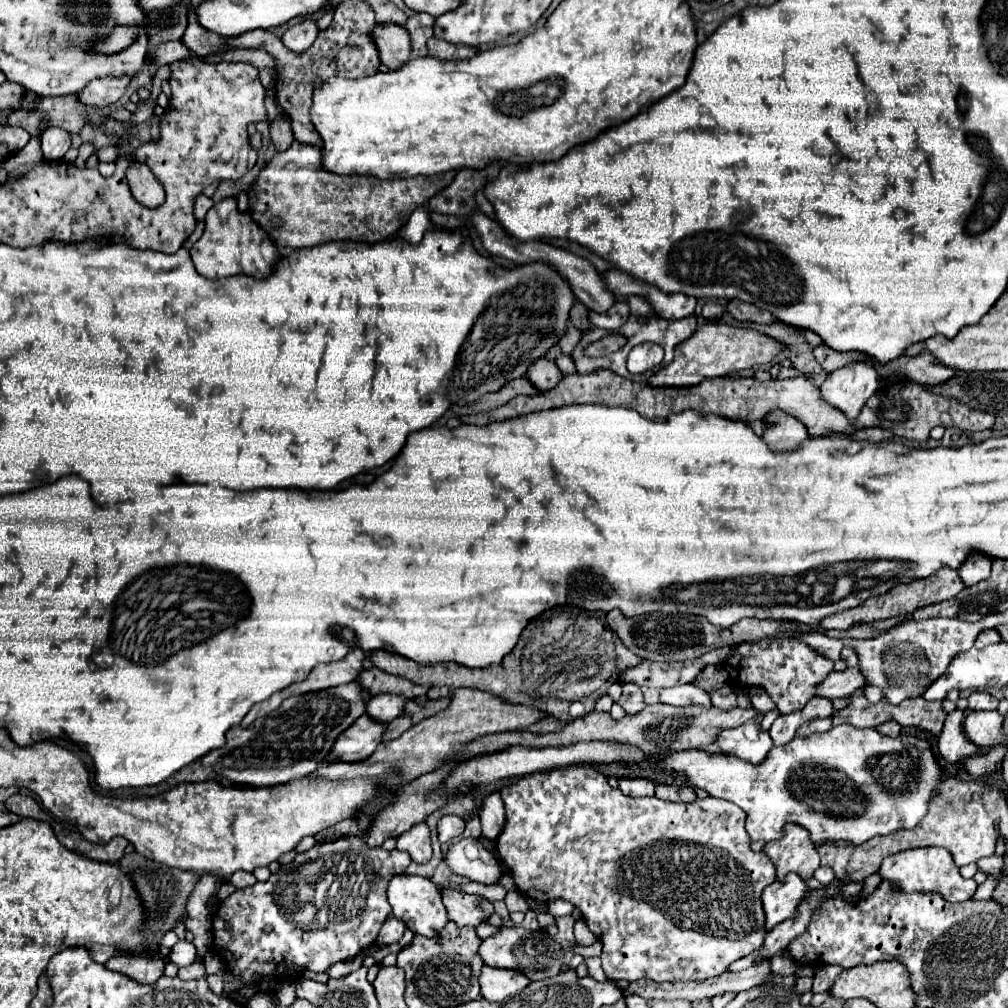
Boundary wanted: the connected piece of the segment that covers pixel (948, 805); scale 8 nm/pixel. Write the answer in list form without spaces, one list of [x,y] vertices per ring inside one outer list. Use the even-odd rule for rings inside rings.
[[[946,778],[938,786],[938,796],[932,800],[932,806],[926,818],[916,828],[898,830],[886,836],[876,836],[856,846],[846,870],[852,880],[862,882],[866,876],[878,872],[880,862],[886,854],[896,854],[902,850],[922,848],[922,846],[942,846],[950,850],[956,866],[966,866],[984,856],[992,856],[996,848],[996,840],[998,840],[996,822],[1000,818],[1002,804],[1004,804],[1004,792],[992,784],[976,782],[976,780],[962,782],[956,778]]]

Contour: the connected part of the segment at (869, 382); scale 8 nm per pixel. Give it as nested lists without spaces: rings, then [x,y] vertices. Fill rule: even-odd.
[[[858,362],[828,374],[828,380],[820,386],[820,396],[844,412],[848,420],[856,420],[866,400],[878,390],[878,382],[878,372],[870,364]]]

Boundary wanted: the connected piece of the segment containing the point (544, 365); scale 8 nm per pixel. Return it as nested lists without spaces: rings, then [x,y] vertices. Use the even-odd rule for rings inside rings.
[[[538,358],[538,362],[532,362],[532,368],[528,368],[526,378],[538,390],[550,390],[558,384],[558,380],[562,378],[562,372],[556,368],[556,364],[552,360]]]

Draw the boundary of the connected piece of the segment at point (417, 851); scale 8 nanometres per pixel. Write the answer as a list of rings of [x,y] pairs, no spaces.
[[[418,824],[418,826],[412,826],[412,830],[406,830],[404,834],[400,834],[400,838],[396,838],[396,848],[408,852],[414,862],[428,862],[432,856],[428,826]]]

